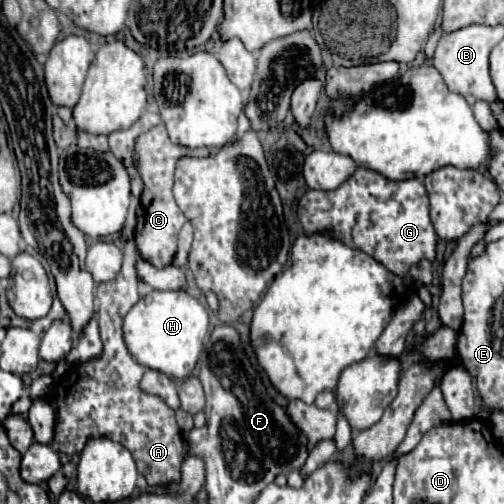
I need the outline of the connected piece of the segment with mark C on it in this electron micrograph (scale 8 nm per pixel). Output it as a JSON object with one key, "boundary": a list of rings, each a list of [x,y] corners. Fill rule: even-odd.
{"boundary":[[[164,123],[152,127],[150,131],[142,133],[136,139],[134,145],[134,165],[138,167],[142,181],[144,181],[144,191],[140,197],[140,209],[138,209],[138,225],[136,225],[136,249],[142,259],[152,263],[156,269],[168,267],[176,255],[176,237],[182,225],[186,223],[186,217],[182,215],[180,207],[174,203],[172,195],[172,185],[174,185],[174,167],[180,157],[206,157],[210,155],[208,147],[200,149],[190,149],[190,147],[180,147],[168,139]]]}

